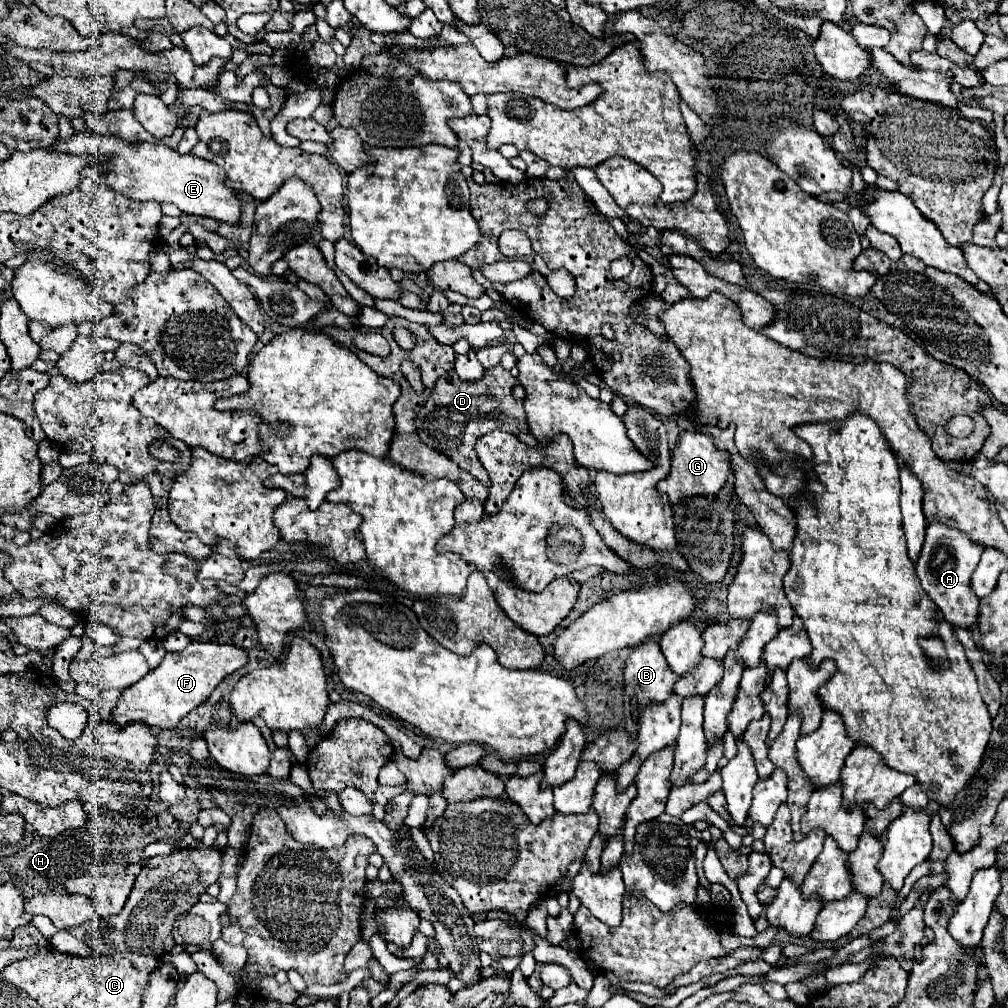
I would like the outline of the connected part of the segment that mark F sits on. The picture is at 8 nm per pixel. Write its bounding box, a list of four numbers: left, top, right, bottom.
[122,642,248,730]

